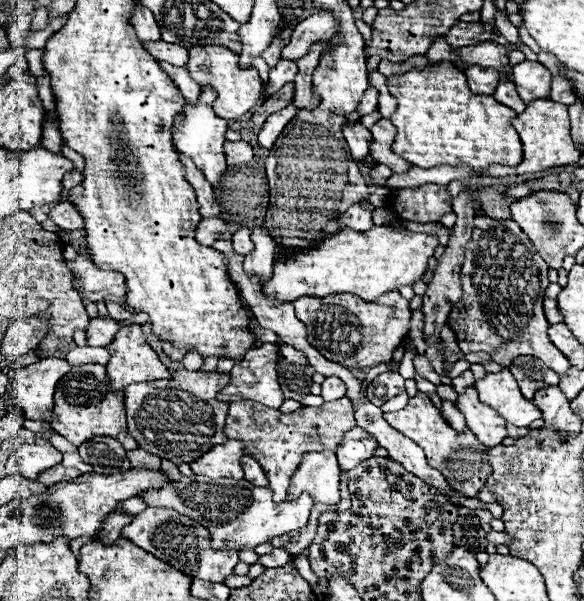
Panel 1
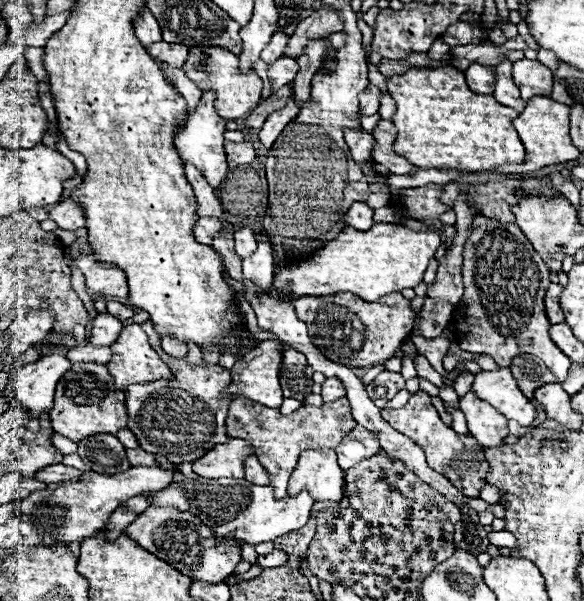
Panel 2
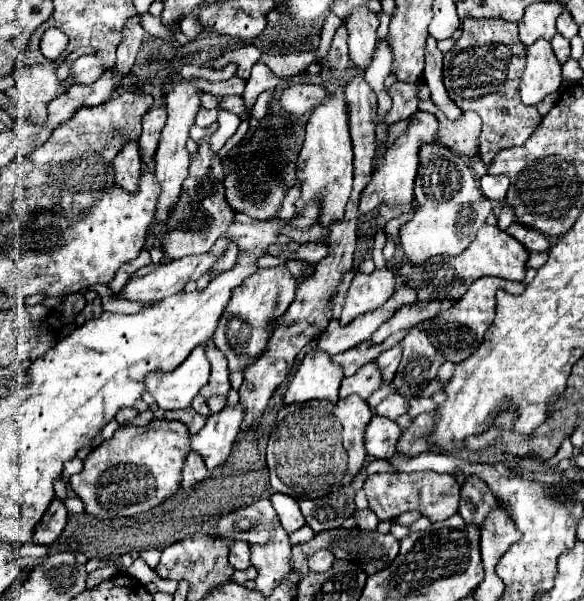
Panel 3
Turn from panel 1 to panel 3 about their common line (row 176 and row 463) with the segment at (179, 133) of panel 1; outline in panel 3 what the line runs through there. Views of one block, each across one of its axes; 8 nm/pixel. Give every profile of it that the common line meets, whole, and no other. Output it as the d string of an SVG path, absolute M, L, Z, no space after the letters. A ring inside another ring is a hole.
M226 406L218 414L212 414L204 428L190 438L192 450L200 452L204 456L204 462L208 470L214 470L220 466L234 446L234 440L240 432L240 424L244 418L244 406Z

